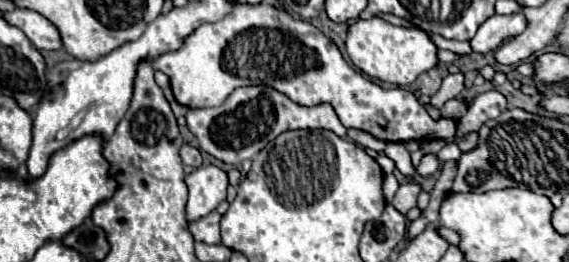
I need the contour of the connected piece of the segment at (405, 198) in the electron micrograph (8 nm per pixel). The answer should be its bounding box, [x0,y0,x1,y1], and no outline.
[391,183,419,213]

